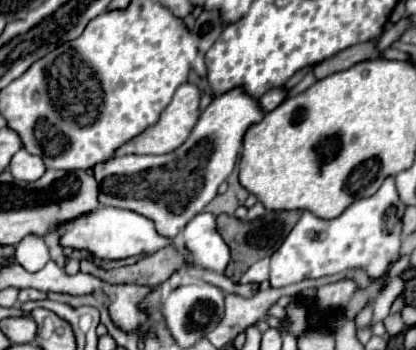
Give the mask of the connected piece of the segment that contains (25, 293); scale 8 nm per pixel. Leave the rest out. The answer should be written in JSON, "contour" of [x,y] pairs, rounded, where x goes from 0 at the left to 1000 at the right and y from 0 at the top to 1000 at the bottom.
{"contour":[[[50,826],[50,831],[46,831],[46,866],[94,860],[94,854],[113,854],[113,837],[89,831],[89,826]]]}

